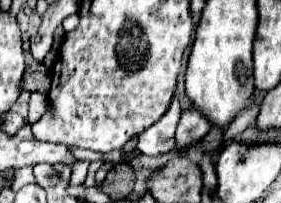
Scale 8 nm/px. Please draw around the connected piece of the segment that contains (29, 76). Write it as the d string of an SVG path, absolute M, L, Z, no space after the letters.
M37 61L25 65L23 89L47 93L47 91L49 91L49 85L51 85L51 71L49 71L45 65L41 65L41 63L37 63Z

